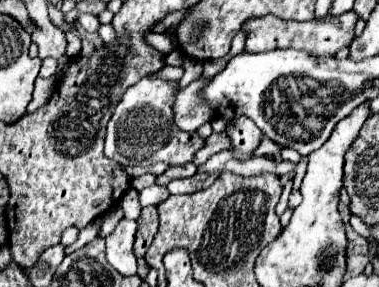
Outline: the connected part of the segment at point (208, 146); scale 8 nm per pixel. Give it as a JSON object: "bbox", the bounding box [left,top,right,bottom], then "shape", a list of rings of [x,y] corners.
{"bbox":[193,132,232,167],"shape":[[[213,132],[207,139],[206,144],[196,152],[193,163],[198,167],[204,164],[213,154],[222,150],[232,150],[230,138],[227,133]]]}

